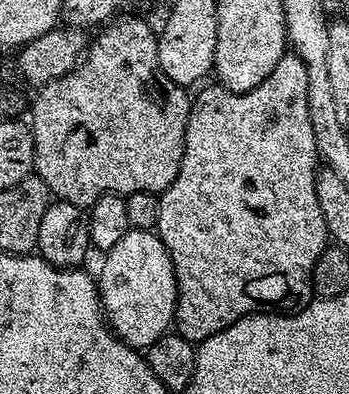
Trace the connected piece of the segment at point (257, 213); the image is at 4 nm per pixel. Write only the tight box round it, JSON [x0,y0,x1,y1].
[155,52,327,344]

